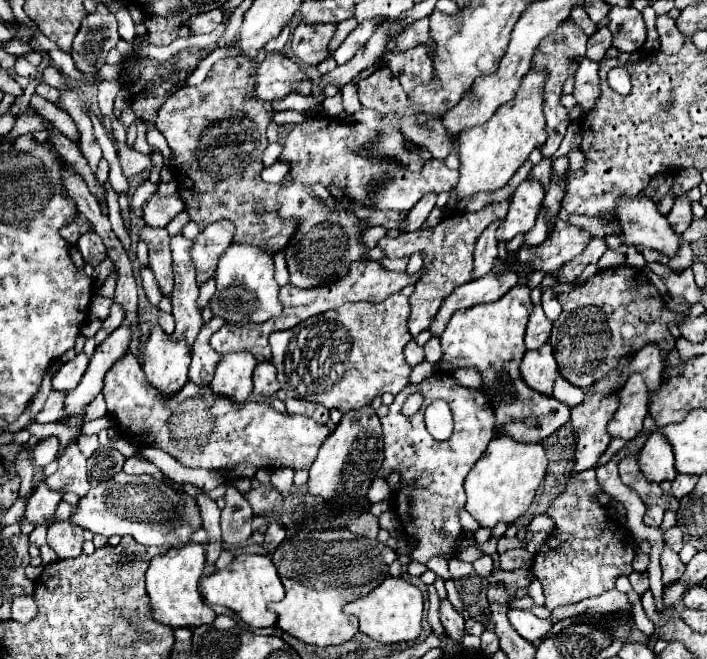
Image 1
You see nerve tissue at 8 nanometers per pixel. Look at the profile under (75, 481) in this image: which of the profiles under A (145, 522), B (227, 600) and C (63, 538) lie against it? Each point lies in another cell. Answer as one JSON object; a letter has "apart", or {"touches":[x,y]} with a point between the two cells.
{"A":{"touches":[87,492]},"B":"apart","C":"apart"}

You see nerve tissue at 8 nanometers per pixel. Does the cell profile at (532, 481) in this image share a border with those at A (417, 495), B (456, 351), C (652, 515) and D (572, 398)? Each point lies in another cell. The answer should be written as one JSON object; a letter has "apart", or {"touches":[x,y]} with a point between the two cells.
{"A":{"touches":[471,469]},"B":{"touches":[517,440]},"C":"apart","D":"apart"}

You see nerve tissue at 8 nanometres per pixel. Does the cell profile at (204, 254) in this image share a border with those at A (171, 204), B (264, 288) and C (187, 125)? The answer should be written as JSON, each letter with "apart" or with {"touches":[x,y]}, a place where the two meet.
{"A":"apart","B":{"touches":[219,258]},"C":{"touches":[229,220]}}

